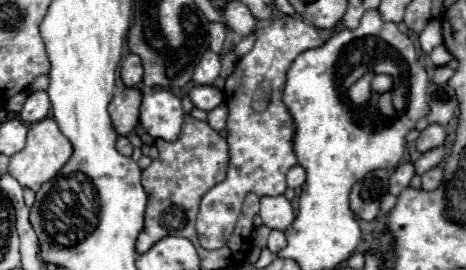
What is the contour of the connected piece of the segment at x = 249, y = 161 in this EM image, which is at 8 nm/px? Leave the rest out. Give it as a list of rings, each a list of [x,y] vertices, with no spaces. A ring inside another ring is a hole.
[[[285,16],[273,20],[269,26],[259,28],[257,40],[251,52],[239,58],[233,74],[225,80],[225,104],[229,108],[227,118],[227,144],[229,144],[229,170],[227,178],[213,186],[201,200],[197,214],[199,244],[207,250],[225,246],[229,240],[237,216],[241,212],[243,198],[249,192],[261,196],[279,196],[285,192],[285,174],[297,164],[293,152],[293,120],[281,100],[285,74],[297,54],[323,44],[319,30],[299,18]]]

